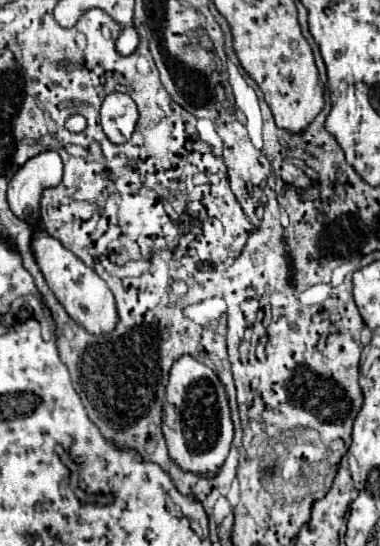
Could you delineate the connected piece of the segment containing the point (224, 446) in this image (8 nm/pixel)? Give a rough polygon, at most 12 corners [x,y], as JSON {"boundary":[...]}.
{"boundary":[[169,372],[163,436],[185,472],[217,476],[233,440],[217,374]]}

